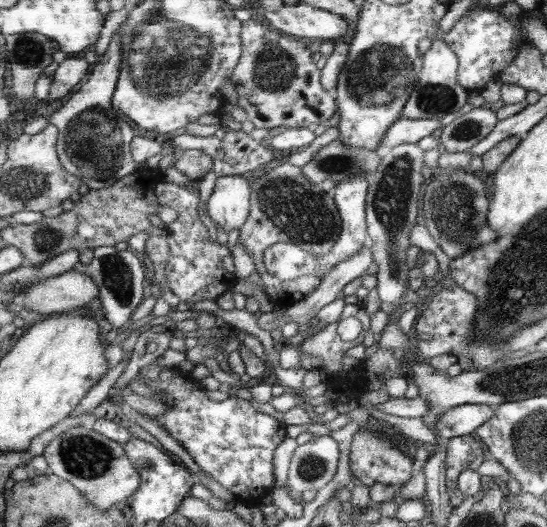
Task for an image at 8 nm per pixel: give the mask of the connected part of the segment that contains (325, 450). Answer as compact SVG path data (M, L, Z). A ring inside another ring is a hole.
M324 435L298 446L289 467L286 485L296 493L324 487L334 478L340 459L340 444L332 436Z

